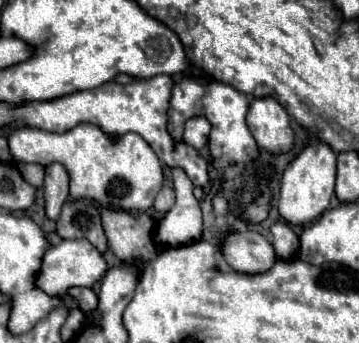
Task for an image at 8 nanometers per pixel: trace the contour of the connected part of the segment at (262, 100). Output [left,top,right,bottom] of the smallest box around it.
[247,97,293,153]

